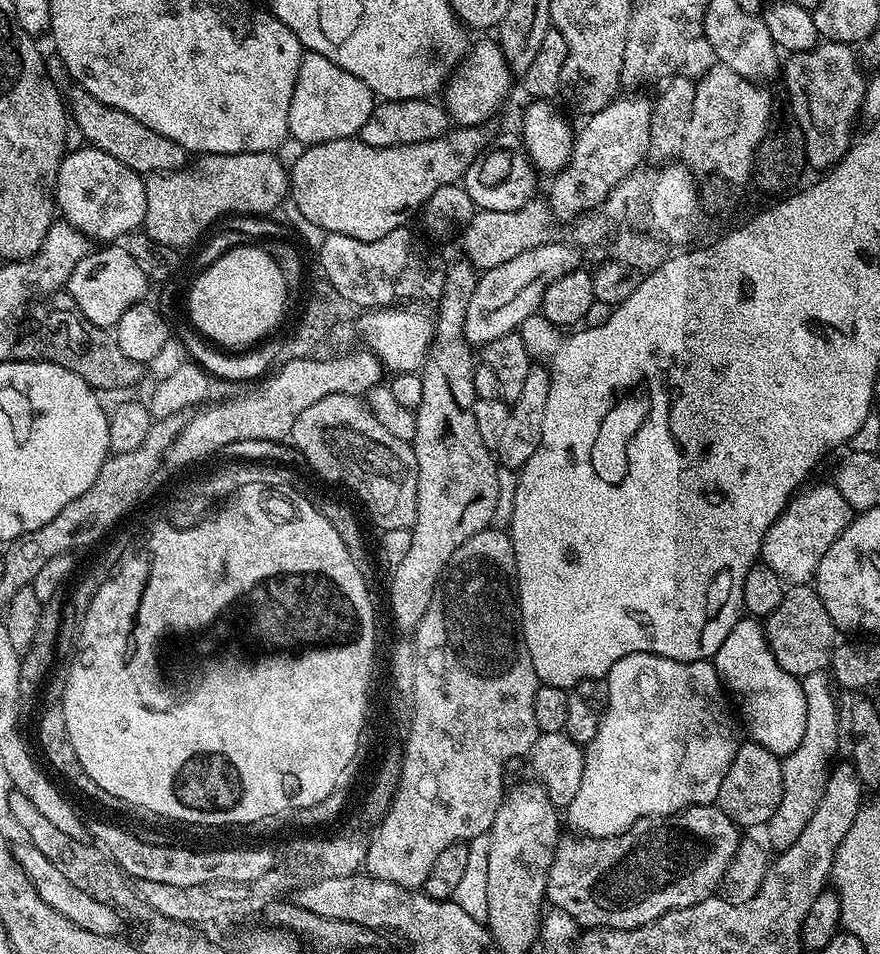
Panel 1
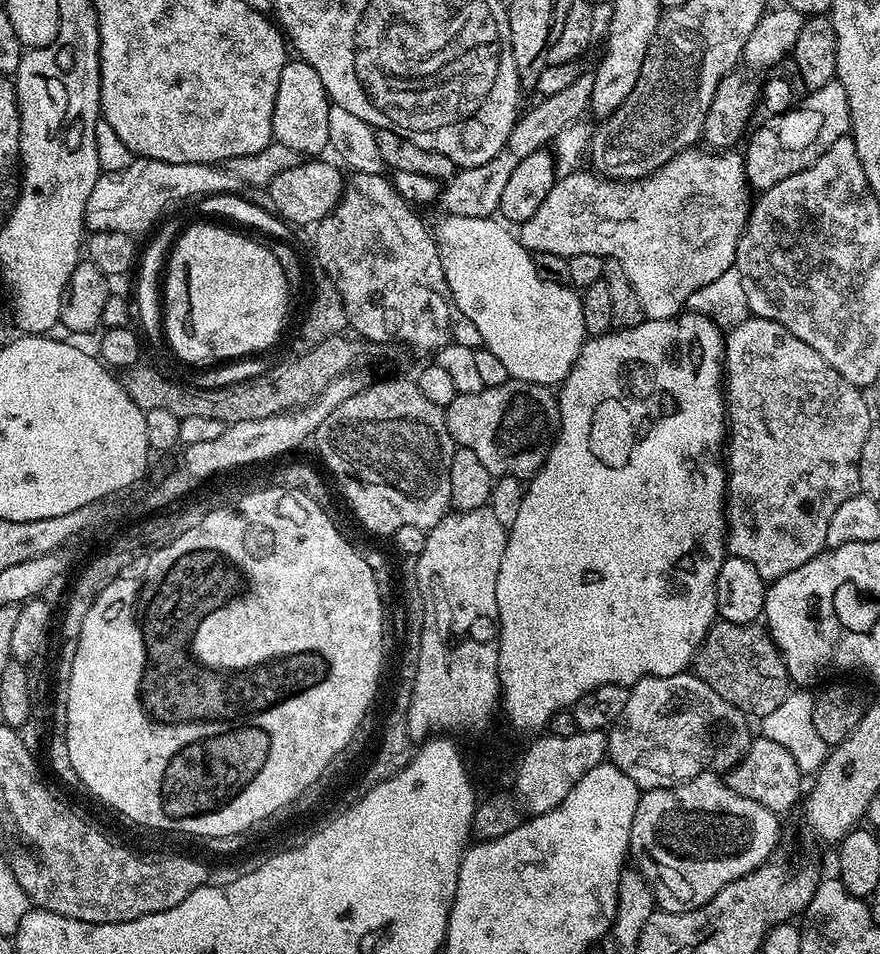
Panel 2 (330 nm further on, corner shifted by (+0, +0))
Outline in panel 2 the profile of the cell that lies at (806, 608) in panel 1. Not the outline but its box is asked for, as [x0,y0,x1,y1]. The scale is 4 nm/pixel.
[694,619,790,718]

